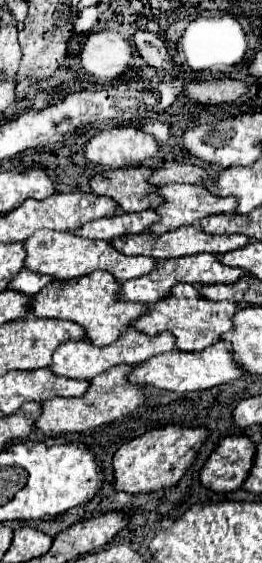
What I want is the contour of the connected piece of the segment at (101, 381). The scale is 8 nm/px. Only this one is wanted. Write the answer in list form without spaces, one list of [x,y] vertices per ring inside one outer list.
[[[122,364],[112,366],[110,370],[98,374],[98,378],[92,378],[90,388],[80,398],[50,398],[42,404],[42,414],[36,420],[36,428],[44,432],[46,436],[59,434],[83,433],[95,429],[96,426],[114,422],[124,418],[126,414],[134,412],[144,402],[144,392],[140,386],[134,386],[128,382],[128,374],[134,366]]]

